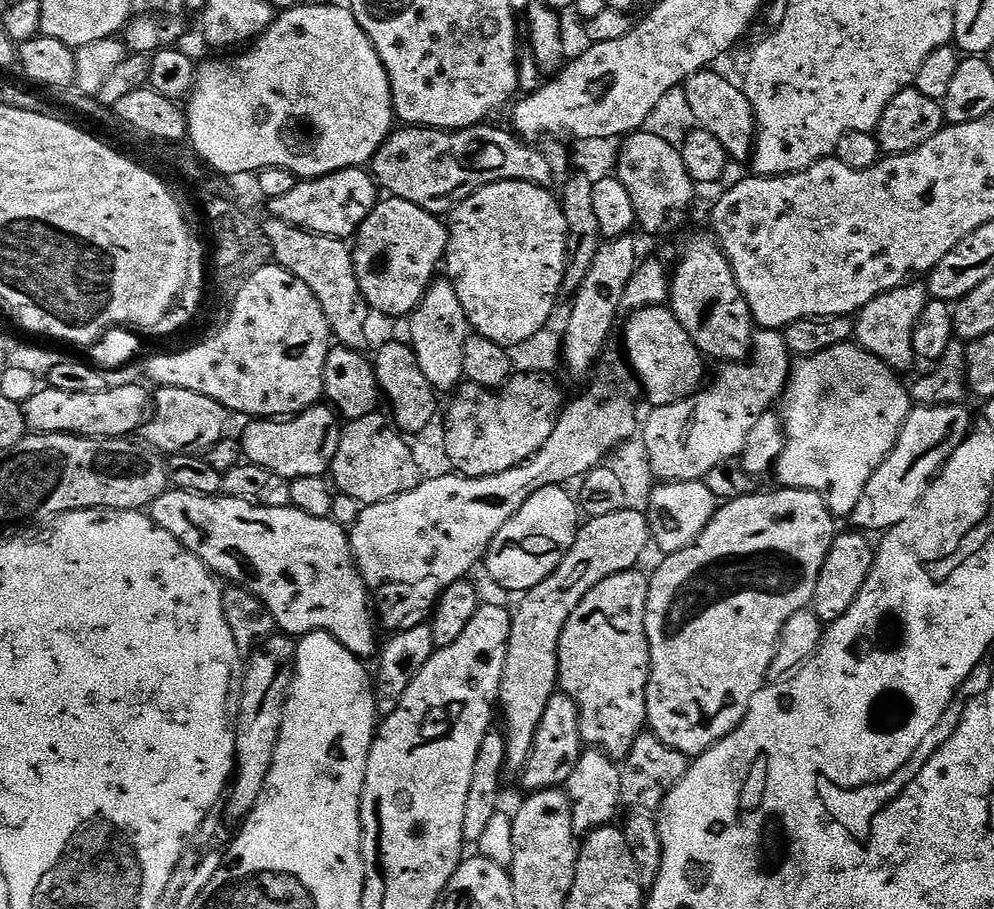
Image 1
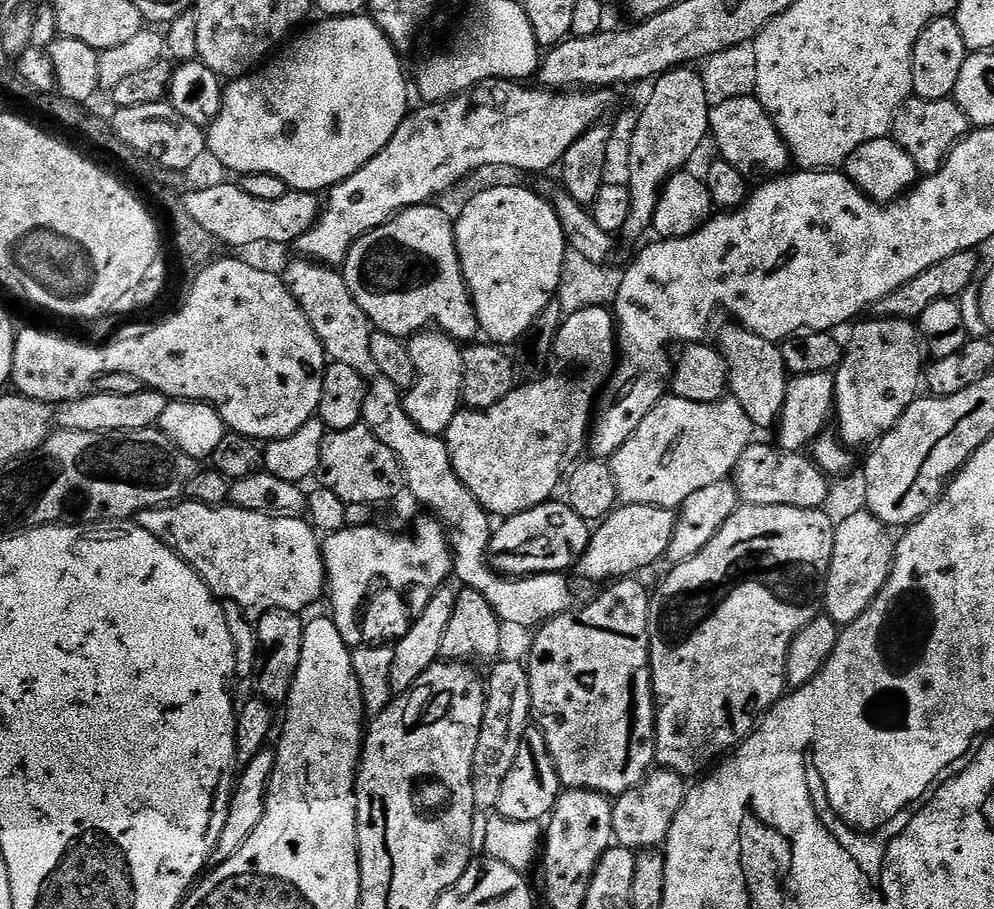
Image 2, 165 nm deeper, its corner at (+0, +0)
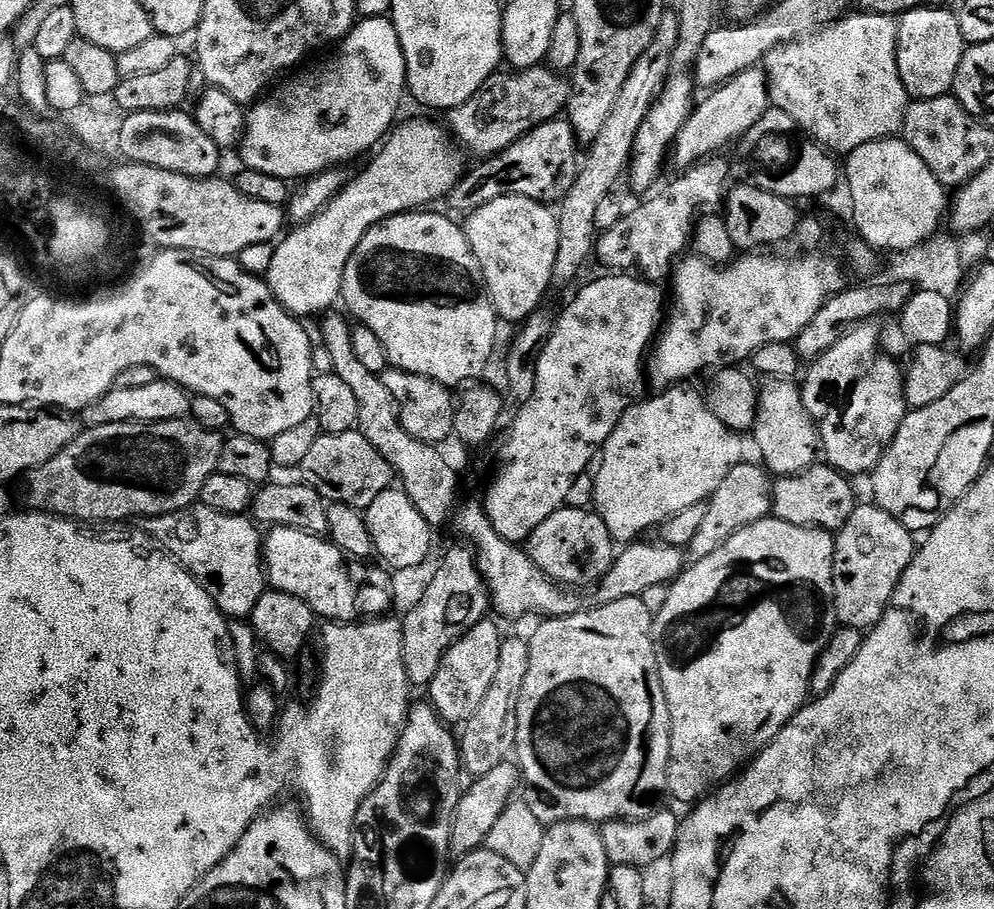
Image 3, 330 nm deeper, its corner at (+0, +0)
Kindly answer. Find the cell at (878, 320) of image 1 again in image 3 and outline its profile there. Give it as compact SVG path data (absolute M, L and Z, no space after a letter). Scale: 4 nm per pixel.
M883 358L873 360L872 365L864 373L864 377L843 397L842 403L832 408L824 420L819 421L818 431L823 459L831 468L836 468L852 478L857 478L856 476L862 475L863 472L871 473L884 456L885 450L894 442L904 417L909 411L908 399L904 393L904 373L901 365L898 366L894 361L883 360Z

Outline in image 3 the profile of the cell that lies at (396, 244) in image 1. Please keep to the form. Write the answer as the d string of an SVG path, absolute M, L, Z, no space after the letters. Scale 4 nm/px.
M432 210L402 212L399 216L392 216L389 220L383 220L381 224L375 224L374 227L368 229L368 233L362 238L362 242L358 242L358 250L354 250L354 254L344 271L342 304L349 308L347 311L353 317L355 317L354 315L357 316L355 319L359 323L365 324L370 330L374 330L374 334L378 334L378 339L381 340L382 346L386 346L388 362L393 369L409 372L415 376L425 376L434 382L445 384L450 390L456 390L469 382L479 381L483 377L480 375L483 374L484 367L487 366L488 359L492 356L492 347L496 344L498 317L496 308L492 305L492 300L487 294L484 275L474 258L472 247L466 238L463 227L459 223L456 225L451 220L451 218L453 219L451 215L448 215L449 217L439 216L436 212L428 211Z

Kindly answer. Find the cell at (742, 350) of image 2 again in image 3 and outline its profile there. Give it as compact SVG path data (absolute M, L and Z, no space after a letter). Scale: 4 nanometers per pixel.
M769 379L765 384L768 385L765 388L763 385L757 395L756 421L750 433L751 439L756 439L759 459L773 477L798 474L817 463L822 448L817 421L806 414L802 394L792 380Z

